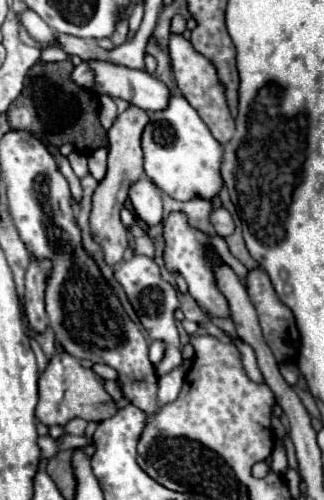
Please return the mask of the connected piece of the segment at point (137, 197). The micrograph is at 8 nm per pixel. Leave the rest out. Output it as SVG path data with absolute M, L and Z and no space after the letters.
M147 177L131 183L129 187L129 201L133 205L133 211L139 219L143 219L147 225L157 225L161 223L163 215L163 205L161 205L161 195L155 183Z

